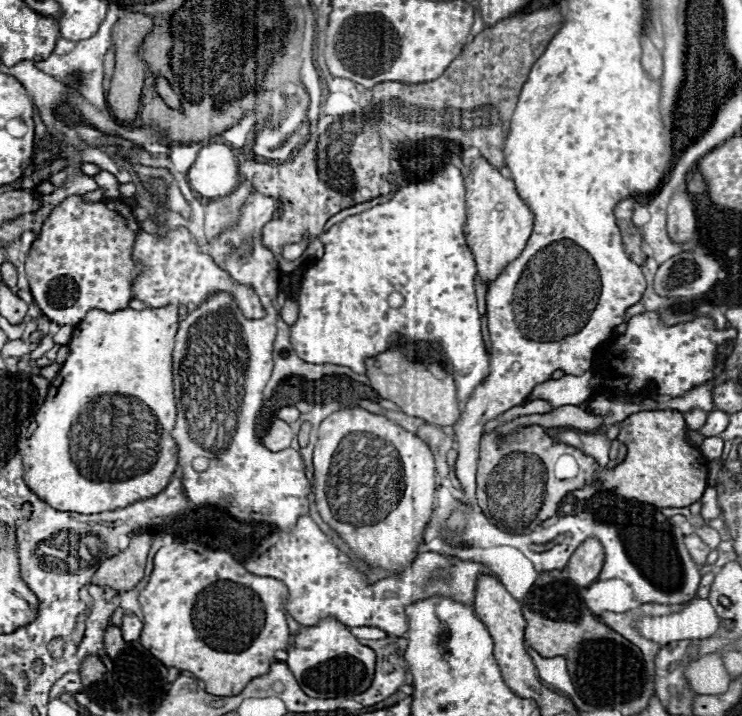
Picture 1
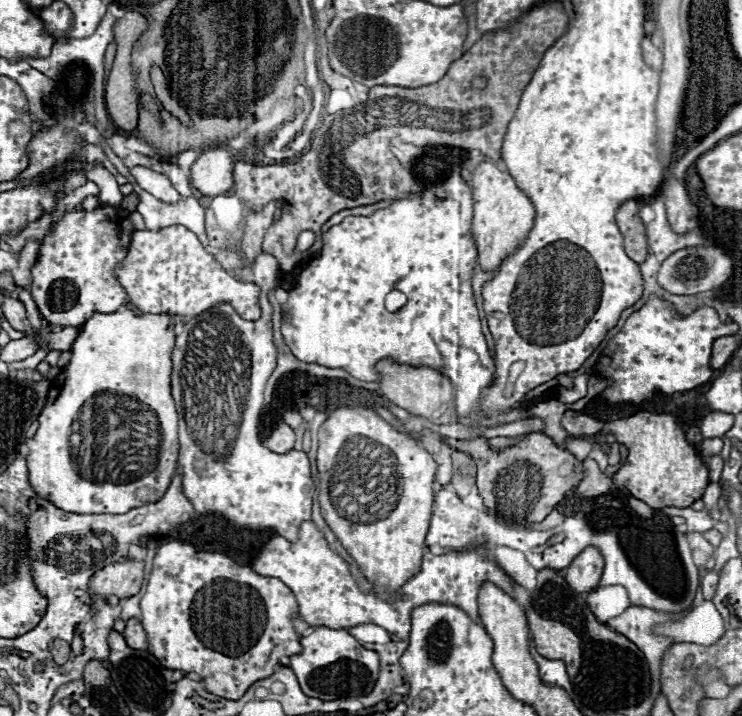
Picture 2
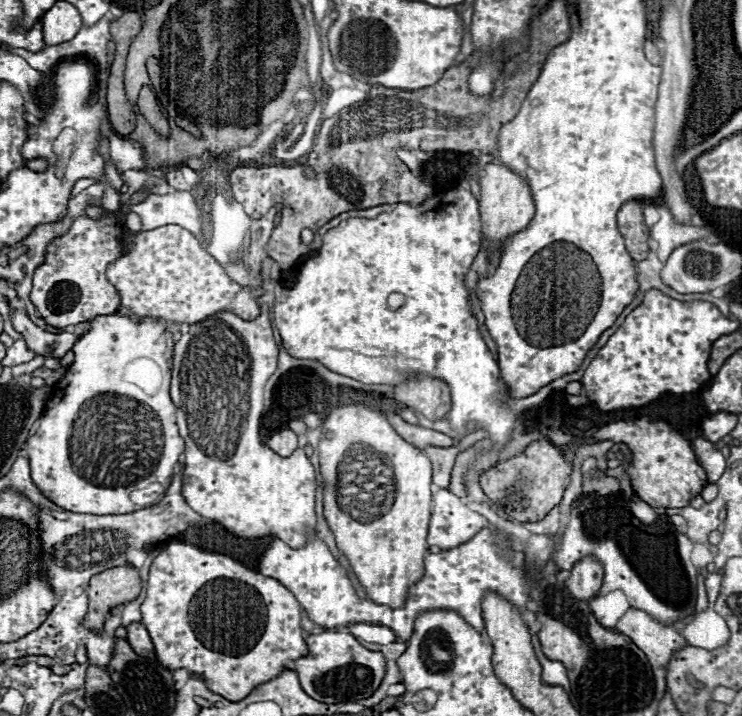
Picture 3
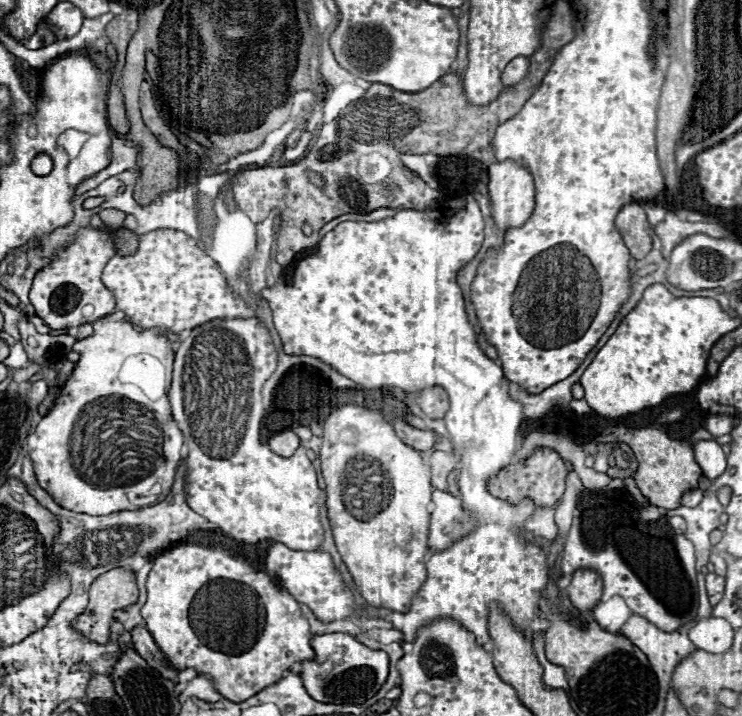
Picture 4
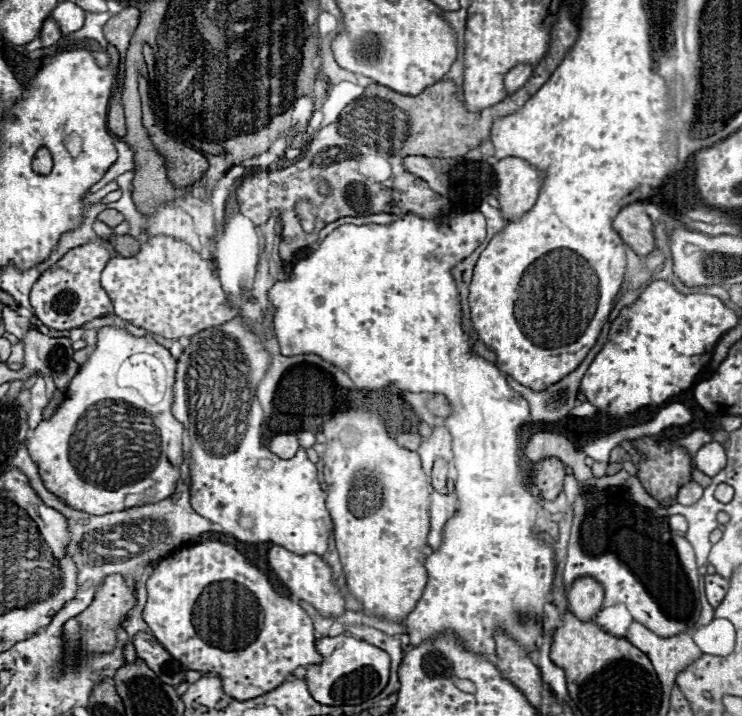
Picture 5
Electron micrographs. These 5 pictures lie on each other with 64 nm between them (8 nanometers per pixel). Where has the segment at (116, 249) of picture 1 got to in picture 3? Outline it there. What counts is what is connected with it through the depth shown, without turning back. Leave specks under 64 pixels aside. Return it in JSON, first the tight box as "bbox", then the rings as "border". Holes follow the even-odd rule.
{"bbox":[30,216,124,328],"border":[[[88,216],[76,218],[72,228],[48,246],[46,262],[34,272],[34,286],[30,300],[40,316],[54,328],[76,326],[90,322],[96,316],[114,314],[120,306],[116,288],[106,280],[106,266],[122,256],[120,236],[124,226],[114,218],[92,220]]]}

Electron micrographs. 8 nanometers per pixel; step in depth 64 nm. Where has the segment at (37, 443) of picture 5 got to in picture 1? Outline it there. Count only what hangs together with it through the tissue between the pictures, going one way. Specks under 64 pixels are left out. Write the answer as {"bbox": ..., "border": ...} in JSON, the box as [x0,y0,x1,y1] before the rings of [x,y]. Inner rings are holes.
{"bbox":[24,306,178,514],"border":[[[166,306],[160,310],[116,310],[116,312],[104,312],[104,310],[90,310],[86,314],[86,318],[74,328],[72,334],[72,342],[70,342],[70,356],[64,362],[64,366],[60,368],[58,376],[50,382],[48,388],[48,396],[46,402],[42,404],[42,408],[36,414],[36,422],[38,428],[32,434],[32,438],[28,440],[28,450],[24,452],[24,480],[28,482],[28,488],[38,496],[44,498],[44,502],[48,502],[50,506],[56,506],[56,510],[64,510],[64,512],[78,512],[78,514],[98,514],[98,512],[108,512],[108,510],[120,510],[126,508],[138,500],[146,500],[152,498],[156,494],[160,494],[174,470],[176,470],[176,460],[178,460],[178,448],[176,442],[172,438],[172,430],[174,430],[174,422],[176,422],[177,407],[174,392],[172,392],[172,350],[174,350],[174,336],[178,330],[178,308],[176,306]]]}

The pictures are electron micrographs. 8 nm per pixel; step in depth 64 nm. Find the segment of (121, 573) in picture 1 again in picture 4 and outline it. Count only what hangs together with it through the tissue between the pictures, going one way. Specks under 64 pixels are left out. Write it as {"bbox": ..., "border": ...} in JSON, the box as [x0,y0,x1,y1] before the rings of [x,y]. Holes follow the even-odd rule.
{"bbox":[72,568,138,644],"border":[[[124,568],[110,570],[108,574],[102,574],[96,578],[96,582],[90,588],[90,604],[88,608],[72,622],[72,628],[80,632],[84,638],[96,644],[108,644],[110,640],[110,626],[116,620],[118,610],[126,610],[128,606],[136,604],[138,600],[138,588],[136,588],[136,576]]]}

